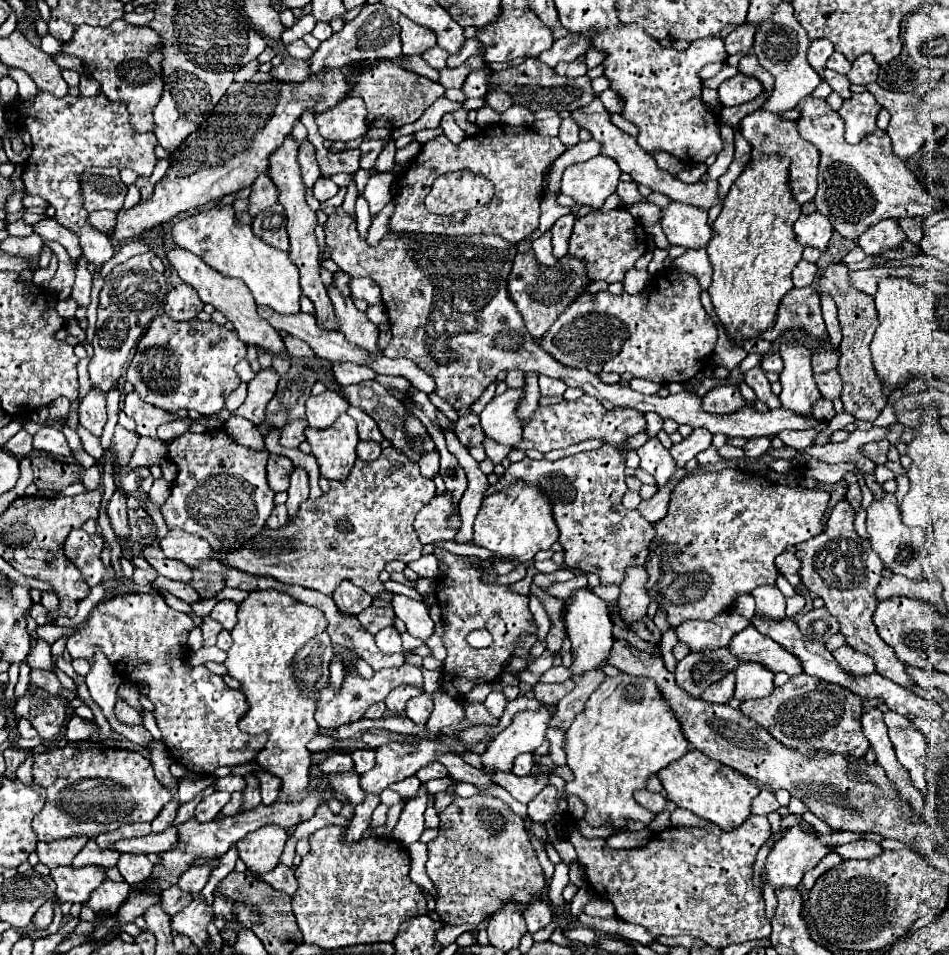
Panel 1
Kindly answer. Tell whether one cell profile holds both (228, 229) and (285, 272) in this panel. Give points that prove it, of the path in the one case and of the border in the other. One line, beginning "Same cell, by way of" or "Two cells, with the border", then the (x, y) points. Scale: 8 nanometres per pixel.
Same cell, by way of (251, 259)

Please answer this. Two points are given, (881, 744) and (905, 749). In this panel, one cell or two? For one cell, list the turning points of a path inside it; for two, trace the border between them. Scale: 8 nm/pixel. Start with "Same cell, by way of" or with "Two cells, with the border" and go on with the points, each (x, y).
Two cells, with the border (888, 727), (888, 735), (894, 746), (897, 760), (907, 770), (908, 777), (911, 777), (912, 785), (919, 790), (920, 795), (926, 798)

